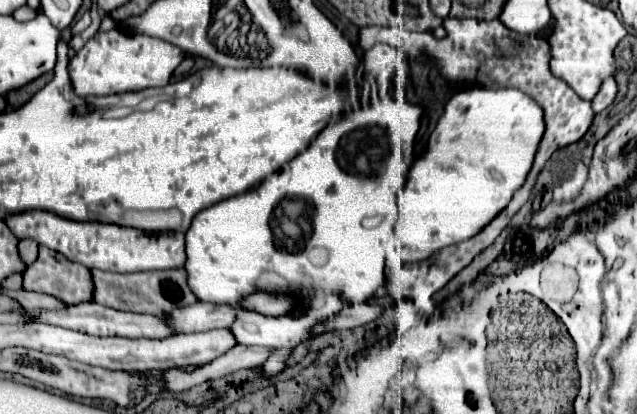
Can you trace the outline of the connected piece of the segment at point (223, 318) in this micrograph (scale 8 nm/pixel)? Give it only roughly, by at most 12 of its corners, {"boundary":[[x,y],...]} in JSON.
{"boundary":[[196,302],[168,322],[176,334],[228,328],[232,306]]}

